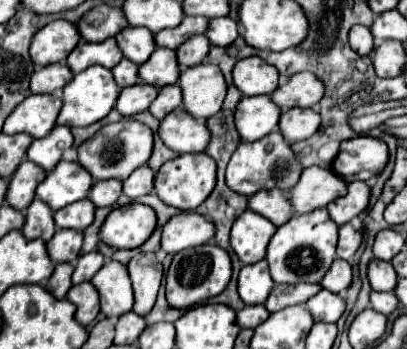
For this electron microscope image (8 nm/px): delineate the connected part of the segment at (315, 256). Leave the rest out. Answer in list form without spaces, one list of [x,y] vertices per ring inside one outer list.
[[[316,209],[306,215],[294,215],[288,223],[278,227],[270,239],[266,261],[276,283],[320,283],[336,259],[338,225],[330,219],[328,209]]]

